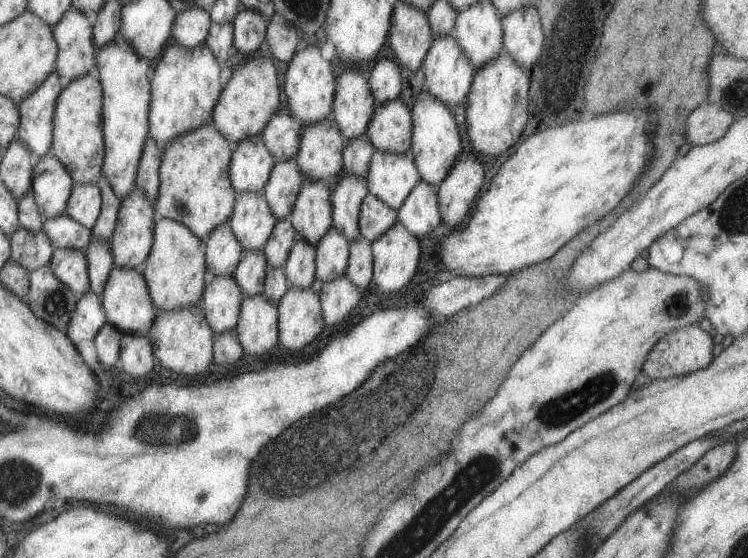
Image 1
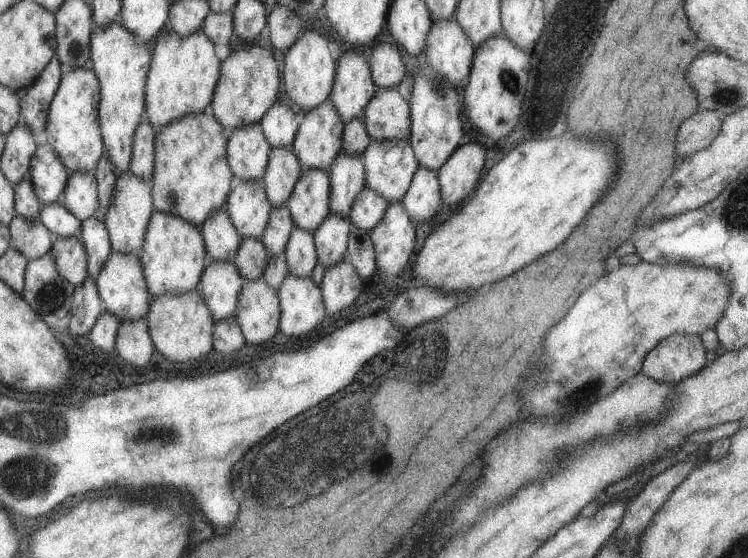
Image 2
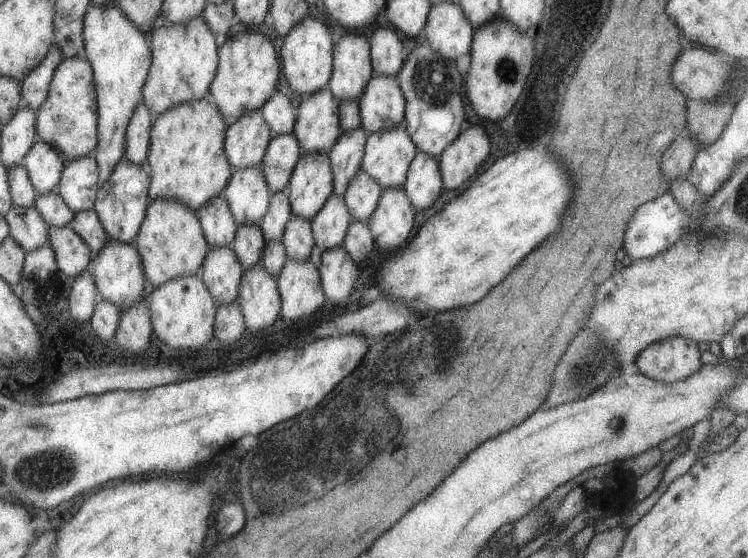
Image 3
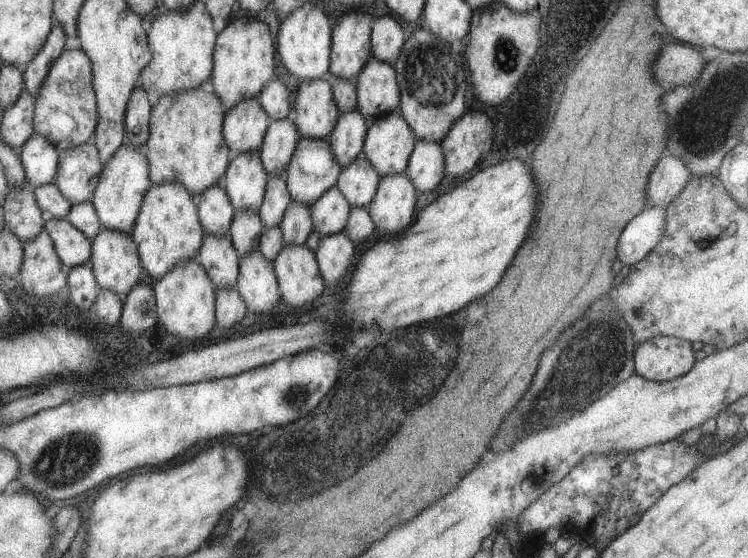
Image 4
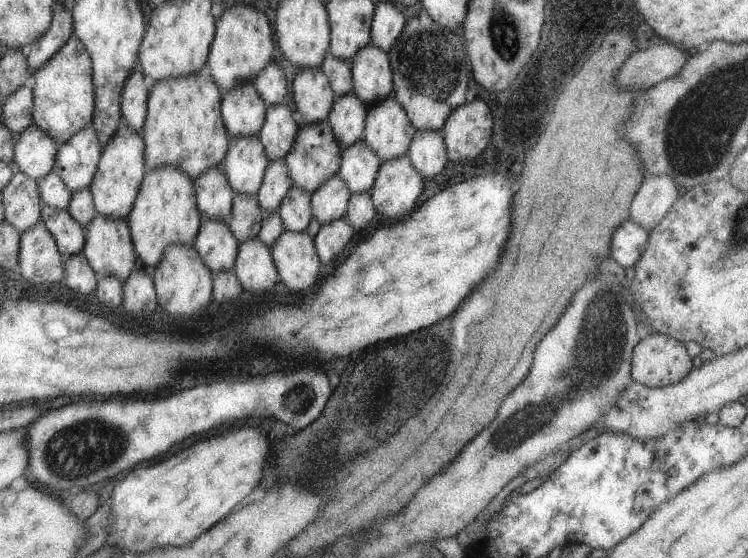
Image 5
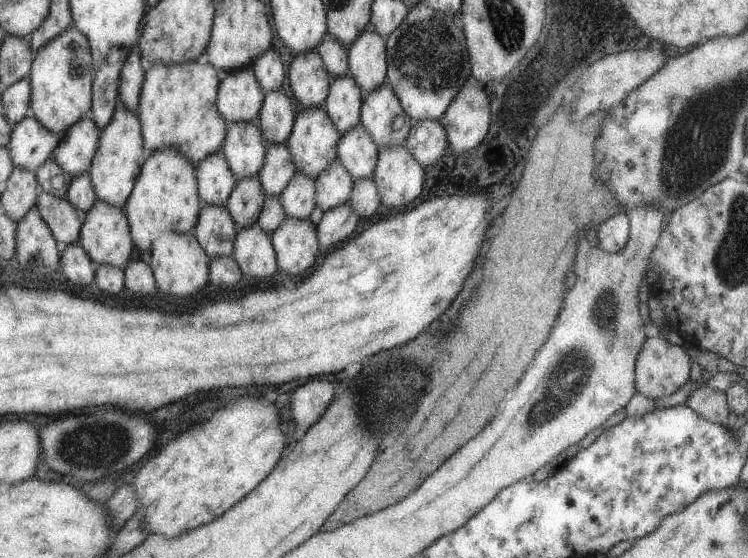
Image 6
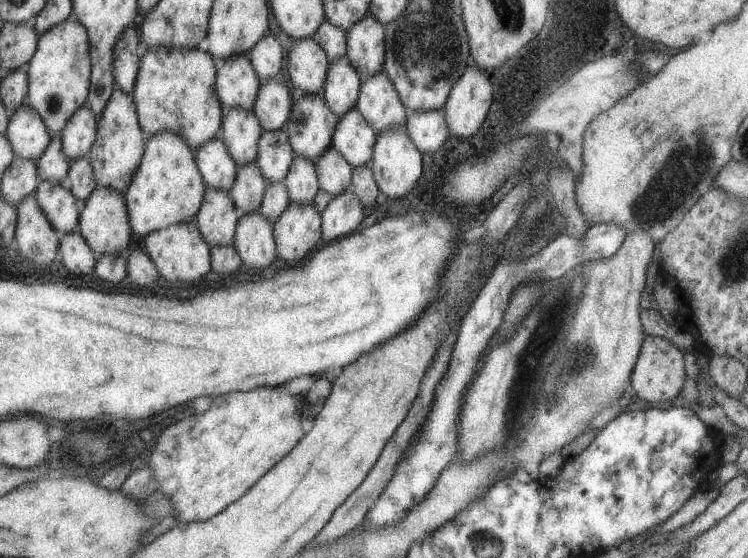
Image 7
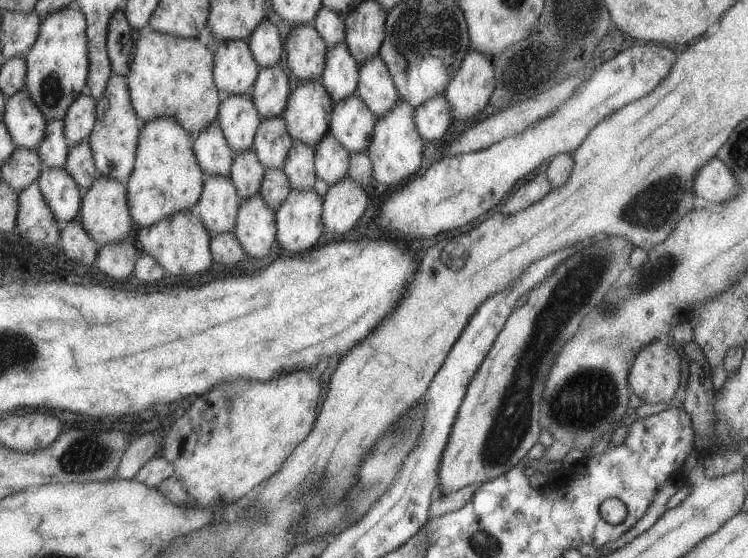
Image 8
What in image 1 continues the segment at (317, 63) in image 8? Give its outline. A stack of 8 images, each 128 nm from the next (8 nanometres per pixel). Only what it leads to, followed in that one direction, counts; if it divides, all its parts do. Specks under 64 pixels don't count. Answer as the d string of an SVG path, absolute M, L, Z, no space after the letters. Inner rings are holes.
M331 117L304 125L301 131L295 160L304 178L323 181L327 176L339 175L342 170L342 150L345 145L338 126Z

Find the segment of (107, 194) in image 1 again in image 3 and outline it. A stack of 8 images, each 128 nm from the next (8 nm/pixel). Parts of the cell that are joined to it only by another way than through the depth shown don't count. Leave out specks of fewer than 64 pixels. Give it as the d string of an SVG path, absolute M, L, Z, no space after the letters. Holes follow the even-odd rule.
M90 3L83 15L82 35L84 58L92 68L96 92L98 135L93 155L97 163L100 186L103 181L110 177L113 167L124 154L126 143L125 127L135 107L142 102L142 86L152 63L152 52L150 51L148 34L140 31L131 21L128 21L121 9L113 3L101 6Z

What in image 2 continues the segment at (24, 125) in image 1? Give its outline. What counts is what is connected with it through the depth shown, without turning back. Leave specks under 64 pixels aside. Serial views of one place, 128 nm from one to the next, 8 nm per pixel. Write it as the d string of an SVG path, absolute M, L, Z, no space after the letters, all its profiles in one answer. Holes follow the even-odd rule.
M53 55L39 76L29 86L16 91L16 95L20 98L18 124L25 125L31 133L36 130L44 130L48 106L63 71L56 55Z

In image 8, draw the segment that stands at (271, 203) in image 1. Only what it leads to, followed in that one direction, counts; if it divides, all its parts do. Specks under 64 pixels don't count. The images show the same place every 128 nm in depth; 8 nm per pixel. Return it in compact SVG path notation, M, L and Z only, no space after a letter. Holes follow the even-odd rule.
M277 63L259 69L249 96L261 120L281 116L289 96L289 80Z

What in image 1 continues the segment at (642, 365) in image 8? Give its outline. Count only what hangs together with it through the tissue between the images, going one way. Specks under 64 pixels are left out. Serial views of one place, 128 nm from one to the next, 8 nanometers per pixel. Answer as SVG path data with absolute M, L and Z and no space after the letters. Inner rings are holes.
M687 325L683 328L666 332L652 347L646 356L642 371L650 379L668 379L680 377L706 367L714 357L711 354L713 342L711 336L699 325Z

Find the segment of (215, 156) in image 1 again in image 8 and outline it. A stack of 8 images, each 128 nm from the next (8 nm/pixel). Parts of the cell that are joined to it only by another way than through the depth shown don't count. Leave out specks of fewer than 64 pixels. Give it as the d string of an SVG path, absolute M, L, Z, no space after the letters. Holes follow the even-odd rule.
M151 28L141 31L126 74L131 106L141 122L155 117L173 117L191 136L216 120L222 94L212 77L212 54L197 37L172 37Z

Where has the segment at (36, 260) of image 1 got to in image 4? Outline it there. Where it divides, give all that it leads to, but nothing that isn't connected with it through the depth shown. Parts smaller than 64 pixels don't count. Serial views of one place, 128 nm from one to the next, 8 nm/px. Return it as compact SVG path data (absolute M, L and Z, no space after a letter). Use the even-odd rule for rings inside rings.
M26 180L8 189L1 206L5 226L22 242L33 238L44 228L42 210L34 197L34 186Z

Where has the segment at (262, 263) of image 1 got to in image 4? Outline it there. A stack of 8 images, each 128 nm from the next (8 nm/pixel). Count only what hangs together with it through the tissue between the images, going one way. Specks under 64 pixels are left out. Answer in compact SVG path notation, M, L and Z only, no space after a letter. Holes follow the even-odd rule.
M235 211L228 228L228 237L239 257L258 248L263 227L257 211Z

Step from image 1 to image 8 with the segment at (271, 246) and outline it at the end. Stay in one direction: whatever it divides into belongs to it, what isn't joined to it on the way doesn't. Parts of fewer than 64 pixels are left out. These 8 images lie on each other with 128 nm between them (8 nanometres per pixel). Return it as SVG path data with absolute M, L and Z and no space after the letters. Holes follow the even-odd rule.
M282 116L266 118L260 121L252 142L252 151L265 169L281 169L285 162L287 151L294 140L287 132Z

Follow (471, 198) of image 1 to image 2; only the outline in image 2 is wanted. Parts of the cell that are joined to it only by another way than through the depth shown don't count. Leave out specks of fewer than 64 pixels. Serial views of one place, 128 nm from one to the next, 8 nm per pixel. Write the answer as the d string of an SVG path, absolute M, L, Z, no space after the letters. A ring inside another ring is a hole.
M477 142L460 144L436 170L443 204L453 206L466 201L475 190L485 162L485 150Z

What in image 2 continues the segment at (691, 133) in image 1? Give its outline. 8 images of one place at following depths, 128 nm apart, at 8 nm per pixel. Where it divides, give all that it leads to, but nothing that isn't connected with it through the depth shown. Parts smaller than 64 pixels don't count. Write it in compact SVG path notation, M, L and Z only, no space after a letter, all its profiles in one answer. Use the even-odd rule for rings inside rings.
M698 108L680 124L674 138L674 153L686 157L707 148L718 135L721 117L711 110Z

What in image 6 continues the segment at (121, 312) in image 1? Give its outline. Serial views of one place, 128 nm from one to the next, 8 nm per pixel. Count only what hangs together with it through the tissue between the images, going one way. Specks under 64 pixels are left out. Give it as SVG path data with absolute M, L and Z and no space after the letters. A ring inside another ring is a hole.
M96 200L92 208L89 208L81 217L82 226L79 232L78 244L83 248L89 260L95 266L115 266L115 268L123 271L130 260L131 250L134 247L124 210L115 208L115 206L107 206L105 202Z

